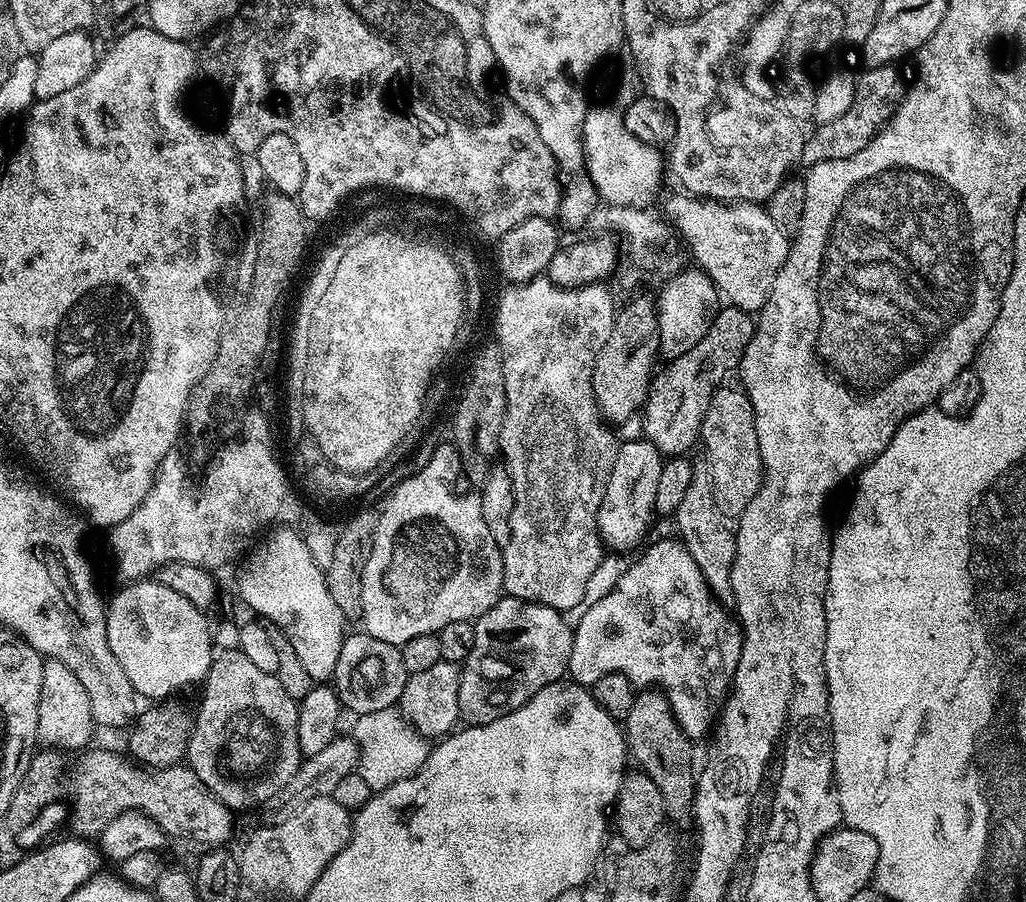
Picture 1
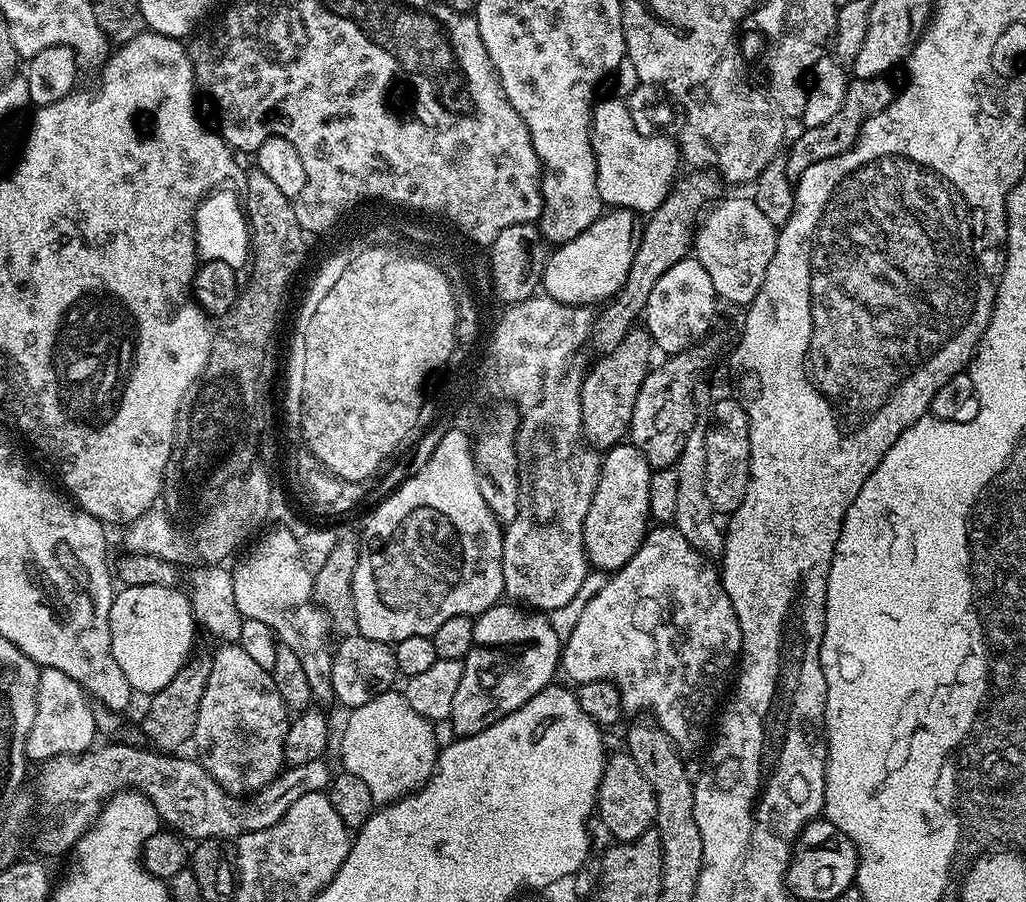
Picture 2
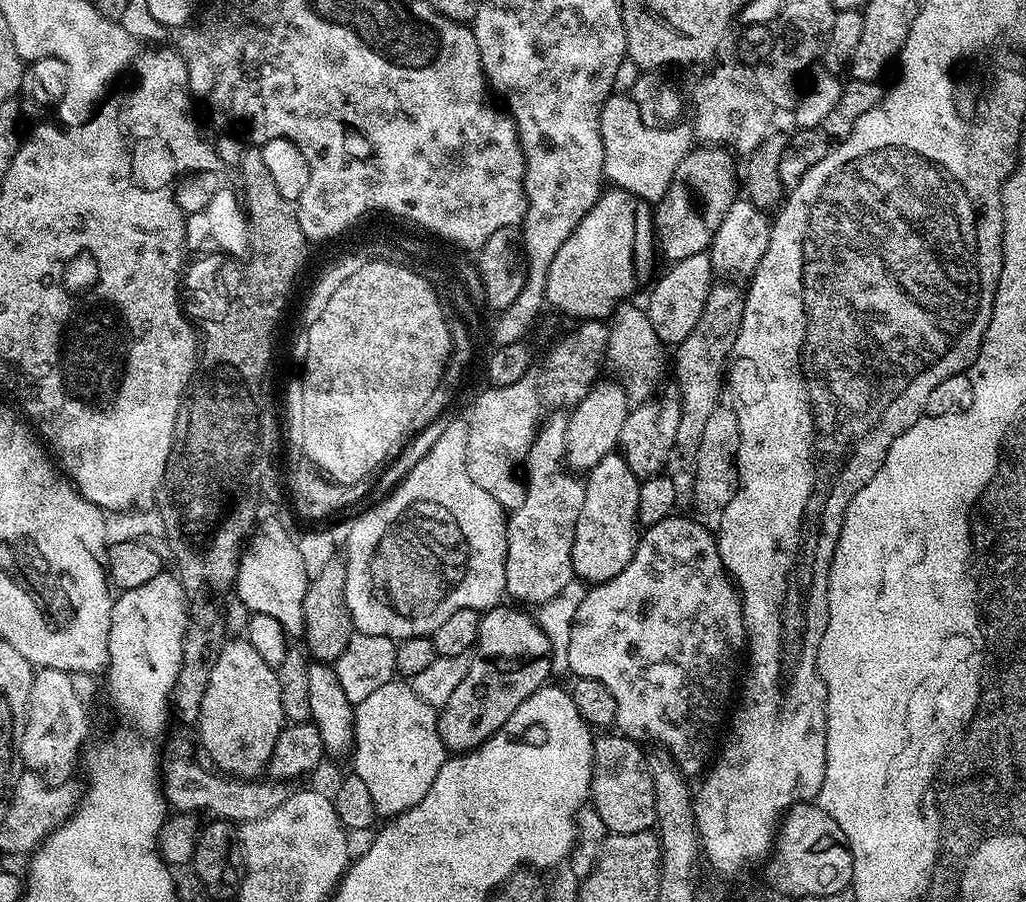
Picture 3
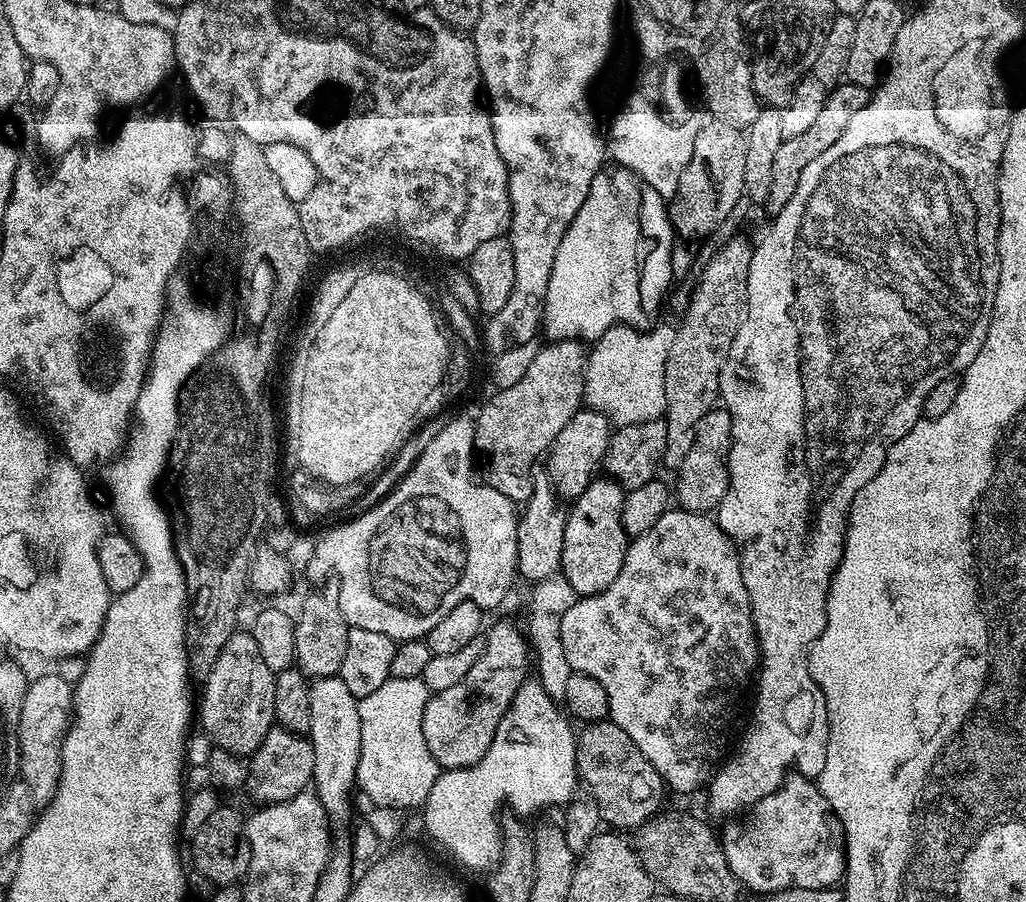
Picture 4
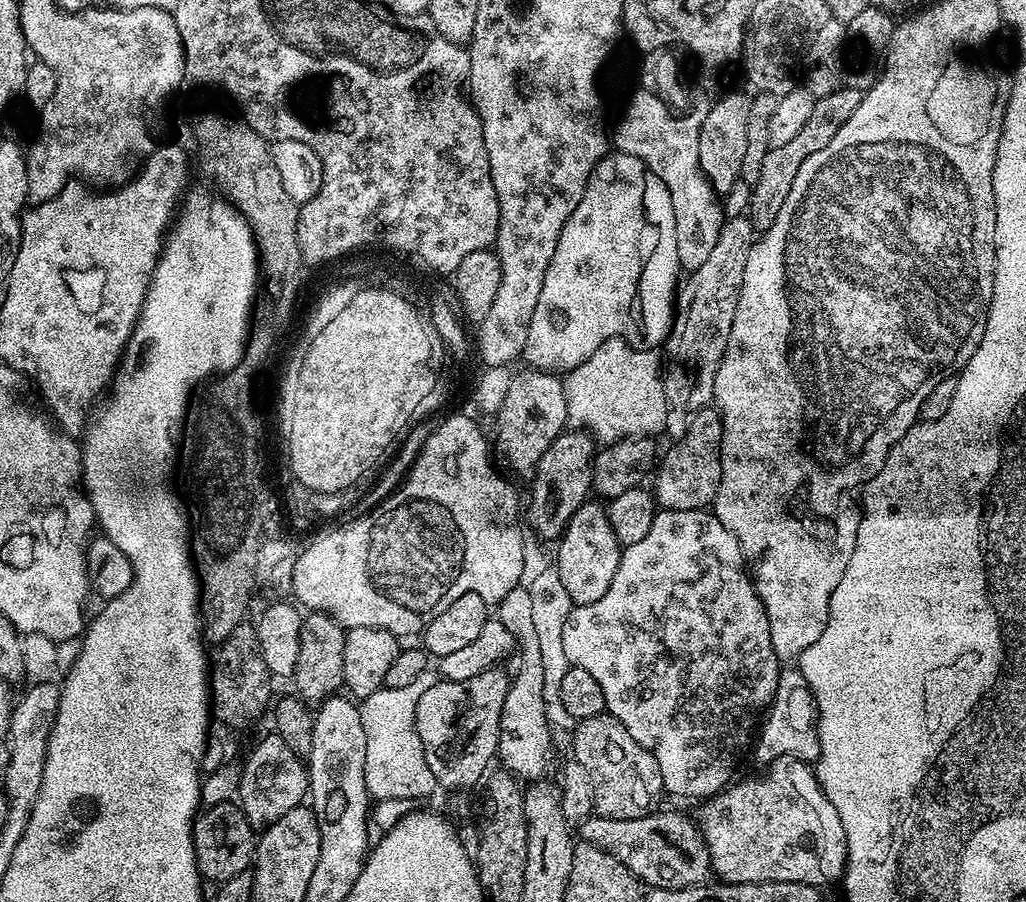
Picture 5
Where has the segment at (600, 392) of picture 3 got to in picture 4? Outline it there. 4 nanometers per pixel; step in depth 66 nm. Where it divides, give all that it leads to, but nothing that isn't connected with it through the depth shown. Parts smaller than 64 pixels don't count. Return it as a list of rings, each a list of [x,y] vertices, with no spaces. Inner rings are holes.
[[[581,410],[562,426],[558,438],[554,438],[552,447],[546,453],[548,469],[546,475],[548,481],[555,488],[557,497],[566,498],[565,501],[571,502],[590,486],[590,482],[597,475],[597,470],[601,467],[604,455],[607,453],[608,442],[613,435],[608,417],[600,412],[591,410]]]

